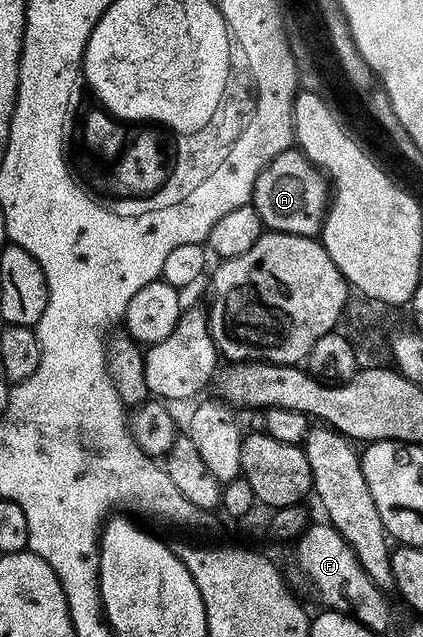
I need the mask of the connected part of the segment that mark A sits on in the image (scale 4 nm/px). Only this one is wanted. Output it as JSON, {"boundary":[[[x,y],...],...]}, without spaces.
{"boundary":[[[291,147],[285,149],[280,155],[276,155],[266,167],[258,172],[258,178],[254,184],[252,204],[267,230],[276,233],[291,233],[301,237],[317,238],[322,232],[322,222],[326,219],[328,181],[319,170],[311,165],[310,160],[303,155],[301,149]]]}

